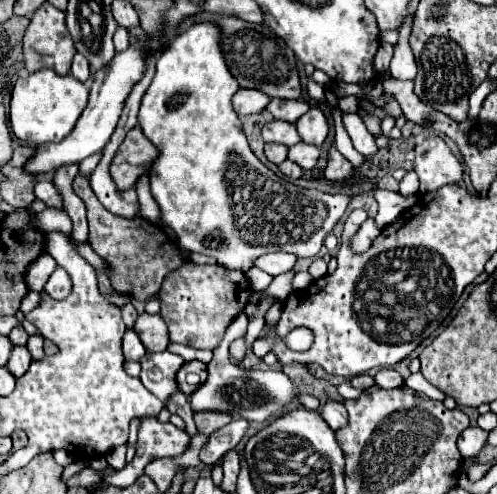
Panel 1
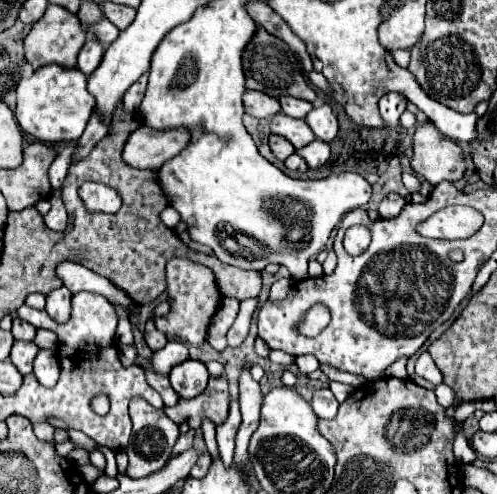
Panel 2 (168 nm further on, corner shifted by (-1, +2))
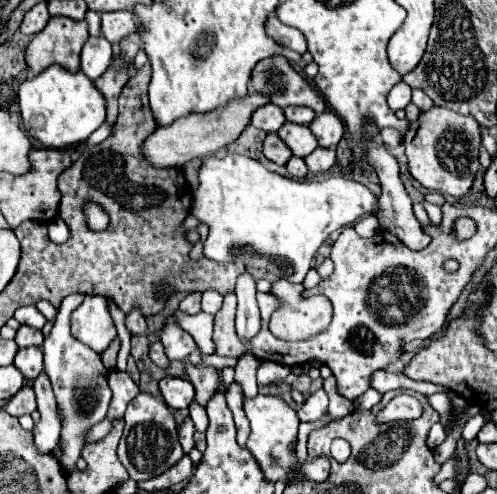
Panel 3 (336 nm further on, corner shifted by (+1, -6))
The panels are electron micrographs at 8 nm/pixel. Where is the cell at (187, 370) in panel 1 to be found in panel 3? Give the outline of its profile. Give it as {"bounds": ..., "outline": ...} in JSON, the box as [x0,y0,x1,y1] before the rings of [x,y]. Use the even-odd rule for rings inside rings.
{"bounds":[159,376,195,408],"outline":[[[165,376],[159,380],[159,390],[167,406],[171,408],[189,408],[195,396],[195,388],[189,380],[177,378],[177,376]]]}

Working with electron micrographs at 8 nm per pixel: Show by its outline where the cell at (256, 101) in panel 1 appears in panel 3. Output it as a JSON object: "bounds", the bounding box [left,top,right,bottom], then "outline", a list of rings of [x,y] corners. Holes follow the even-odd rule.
{"bounds":[251,104,285,132],"outline":[[[265,104],[265,106],[257,108],[251,116],[251,124],[265,132],[277,132],[283,126],[283,122],[285,122],[285,114],[275,104]]]}

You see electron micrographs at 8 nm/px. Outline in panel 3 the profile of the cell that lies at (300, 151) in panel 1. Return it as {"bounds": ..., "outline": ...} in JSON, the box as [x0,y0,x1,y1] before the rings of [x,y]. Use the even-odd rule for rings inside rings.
{"bounds":[305,148,335,174],"outline":[[[315,148],[307,158],[305,158],[305,164],[309,168],[311,174],[317,174],[317,172],[327,172],[335,162],[335,150],[331,148]]]}

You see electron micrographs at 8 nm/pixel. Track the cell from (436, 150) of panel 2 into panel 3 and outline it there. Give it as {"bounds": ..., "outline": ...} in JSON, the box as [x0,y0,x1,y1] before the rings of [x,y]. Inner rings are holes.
{"bounds":[403,106,481,196],"outline":[[[433,106],[421,112],[419,120],[411,124],[407,136],[403,138],[405,156],[409,160],[411,176],[431,192],[463,196],[473,184],[475,172],[479,170],[479,144],[481,128],[471,116],[455,114],[447,108]]]}

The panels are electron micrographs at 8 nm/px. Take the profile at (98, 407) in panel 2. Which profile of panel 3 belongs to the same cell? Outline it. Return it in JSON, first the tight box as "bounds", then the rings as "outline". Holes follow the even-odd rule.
{"bounds":[43,294,111,468],"outline":[[[71,294],[65,296],[59,310],[57,310],[57,318],[53,324],[51,334],[45,338],[43,342],[43,354],[45,354],[45,372],[51,378],[53,384],[53,392],[57,398],[57,406],[63,412],[63,430],[61,430],[61,442],[69,442],[63,444],[63,458],[61,464],[75,464],[77,468],[77,460],[81,456],[83,450],[83,430],[87,430],[89,426],[97,424],[99,420],[103,420],[103,416],[107,414],[109,408],[109,400],[111,400],[111,390],[107,388],[107,368],[101,364],[101,358],[97,352],[93,352],[91,348],[87,348],[85,344],[79,344],[71,332],[69,332],[69,316],[71,312],[83,302],[83,294]]]}

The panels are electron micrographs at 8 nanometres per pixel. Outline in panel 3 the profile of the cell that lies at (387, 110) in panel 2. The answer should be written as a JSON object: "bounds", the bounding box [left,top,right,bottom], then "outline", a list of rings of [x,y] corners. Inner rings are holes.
{"bounds":[387,80,411,112],"outline":[[[401,80],[401,82],[395,84],[395,88],[391,90],[387,104],[389,104],[389,108],[391,108],[393,112],[397,112],[397,110],[405,110],[409,102],[411,102],[411,86],[407,86],[407,82]]]}

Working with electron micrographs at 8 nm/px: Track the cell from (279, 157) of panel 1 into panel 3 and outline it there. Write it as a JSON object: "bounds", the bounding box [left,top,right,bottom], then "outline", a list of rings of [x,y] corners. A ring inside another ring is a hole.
{"bounds":[263,134,293,166],"outline":[[[267,134],[265,144],[263,144],[263,154],[279,166],[285,166],[287,160],[293,156],[291,150],[287,148],[287,144],[277,134]]]}

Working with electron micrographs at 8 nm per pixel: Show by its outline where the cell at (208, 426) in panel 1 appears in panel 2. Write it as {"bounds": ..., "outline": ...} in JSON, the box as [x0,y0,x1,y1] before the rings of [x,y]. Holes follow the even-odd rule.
{"bounds":[165,376,229,428],"outline":[[[225,376],[209,378],[205,392],[191,400],[179,400],[177,406],[165,408],[165,414],[177,424],[189,424],[189,428],[199,428],[201,418],[213,422],[225,422],[229,412],[229,390]]]}

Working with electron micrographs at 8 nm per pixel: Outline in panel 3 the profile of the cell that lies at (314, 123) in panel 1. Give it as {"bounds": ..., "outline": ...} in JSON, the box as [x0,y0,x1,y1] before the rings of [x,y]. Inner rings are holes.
{"bounds":[309,112,343,148],"outline":[[[323,112],[309,124],[313,136],[317,138],[319,146],[323,148],[335,148],[343,136],[343,122],[331,112]]]}

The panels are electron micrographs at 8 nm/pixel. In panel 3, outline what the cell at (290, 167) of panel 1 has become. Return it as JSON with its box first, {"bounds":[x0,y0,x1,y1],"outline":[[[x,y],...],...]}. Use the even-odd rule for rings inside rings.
{"bounds":[285,156,309,180],"outline":[[[291,156],[285,168],[287,168],[289,176],[293,176],[293,178],[299,178],[299,180],[301,180],[301,178],[305,178],[305,176],[309,174],[309,170],[307,170],[307,166],[305,166],[303,158],[297,158],[297,156]]]}

